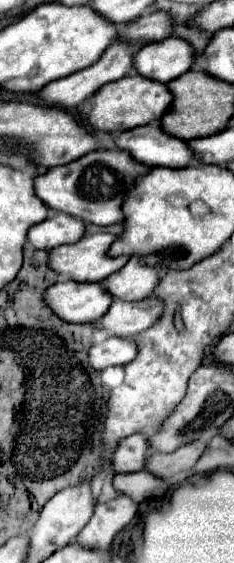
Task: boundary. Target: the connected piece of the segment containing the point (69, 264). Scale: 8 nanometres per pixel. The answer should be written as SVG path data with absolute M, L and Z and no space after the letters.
M113 234L83 236L75 244L49 250L49 266L77 282L103 282L129 260L129 256L109 256L109 246L115 240Z

